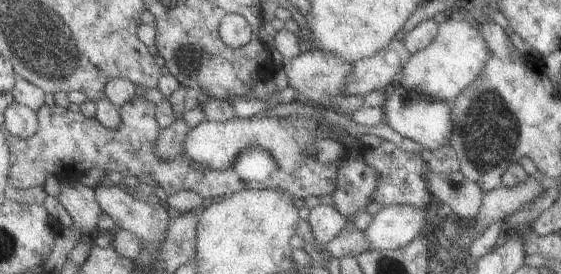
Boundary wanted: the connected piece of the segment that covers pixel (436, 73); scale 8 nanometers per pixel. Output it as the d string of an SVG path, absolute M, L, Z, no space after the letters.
M464 17L462 20L448 19L440 25L436 39L423 50L416 52L406 64L406 67L399 74L399 81L394 85L403 85L405 87L421 87L424 93L432 96L434 99L444 101L453 101L463 91L467 90L480 78L484 69L488 66L490 59L490 48L488 42L482 35L477 26L478 20Z

